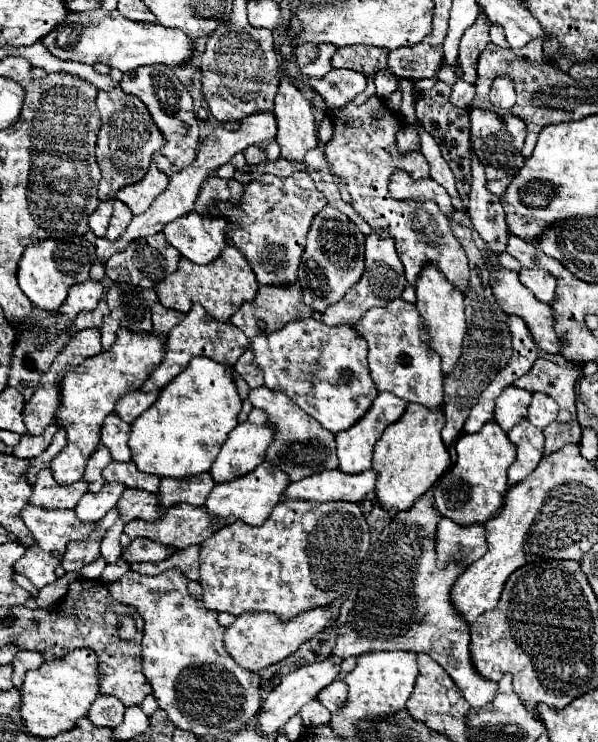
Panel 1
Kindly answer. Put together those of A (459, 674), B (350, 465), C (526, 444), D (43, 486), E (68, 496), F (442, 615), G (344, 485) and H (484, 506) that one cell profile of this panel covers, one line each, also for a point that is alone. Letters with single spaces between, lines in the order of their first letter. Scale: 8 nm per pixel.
A F
B
C
D E
G
H

